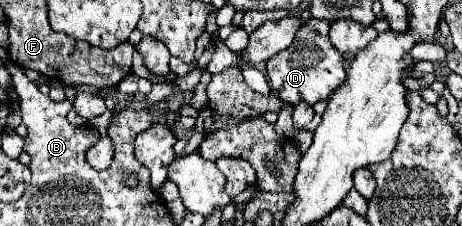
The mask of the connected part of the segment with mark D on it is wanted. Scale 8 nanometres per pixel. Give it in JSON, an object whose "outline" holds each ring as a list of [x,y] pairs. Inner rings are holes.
{"outline":[[[310,19],[306,25],[296,33],[294,43],[286,49],[280,51],[276,57],[268,61],[268,79],[272,91],[286,103],[296,105],[300,101],[306,101],[308,105],[314,105],[322,99],[328,99],[332,89],[336,85],[344,83],[346,71],[344,71],[344,59],[340,53],[336,53],[336,47],[328,39],[328,23]]]}

